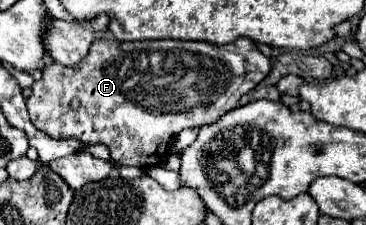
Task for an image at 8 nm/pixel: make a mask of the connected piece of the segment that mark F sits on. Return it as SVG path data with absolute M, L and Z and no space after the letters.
M100 39L96 43L92 43L92 49L88 53L88 57L84 61L80 61L80 65L76 69L68 69L60 63L50 63L44 67L42 71L42 79L36 81L32 85L32 95L26 101L28 113L30 113L30 121L44 133L48 133L54 139L78 139L82 143L104 143L110 147L110 159L116 165L134 165L140 169L146 167L154 167L164 163L162 159L168 155L168 143L170 139L180 133L182 129L200 129L204 125L212 125L214 121L218 121L218 117L222 117L224 113L232 111L238 107L240 97L246 95L248 91L252 91L266 75L270 73L270 59L264 57L254 41L248 39L236 39L232 45L224 45L224 47L216 47L212 43L202 43L202 41L174 41L174 39L160 39L160 41L134 41L134 43L120 43L120 41L110 41L110 39Z

